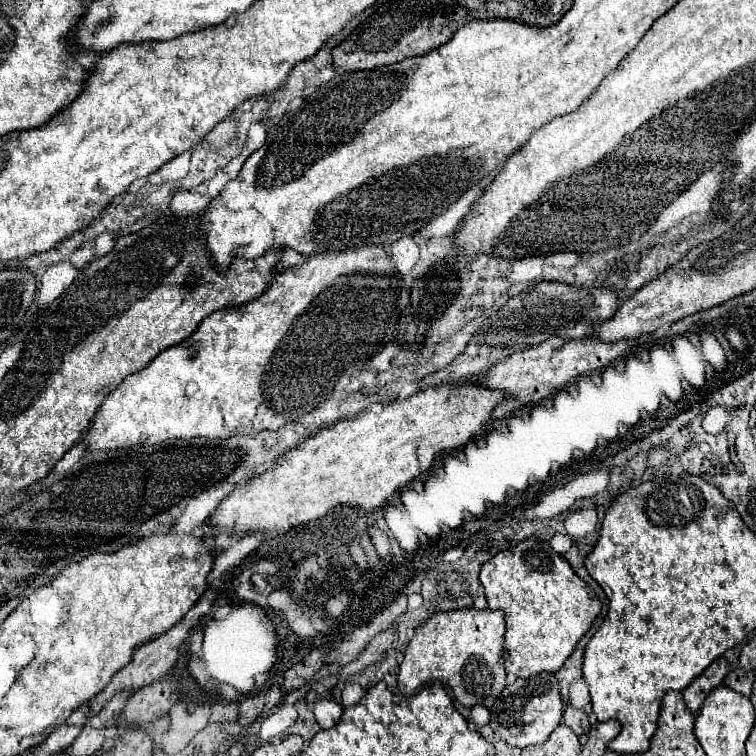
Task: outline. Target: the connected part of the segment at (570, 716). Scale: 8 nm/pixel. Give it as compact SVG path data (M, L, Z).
M566 706L566 710L564 710L564 724L570 726L580 738L586 738L586 730L590 730L588 714L584 710L576 710L570 706Z

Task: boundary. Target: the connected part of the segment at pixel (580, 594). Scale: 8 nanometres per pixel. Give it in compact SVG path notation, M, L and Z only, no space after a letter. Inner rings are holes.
M522 540L516 546L498 552L480 570L480 582L484 586L488 608L500 608L506 614L506 634L504 634L504 666L518 678L528 678L540 672L556 672L566 662L566 658L576 648L578 640L590 630L594 618L602 610L602 602L588 588L588 584L572 570L568 560L554 552L546 542Z

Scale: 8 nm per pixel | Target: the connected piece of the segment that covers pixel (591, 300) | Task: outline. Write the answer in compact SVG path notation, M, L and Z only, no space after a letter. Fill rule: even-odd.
M536 282L530 290L524 290L512 298L508 298L490 318L486 318L476 334L472 336L466 350L446 368L434 373L421 382L421 388L444 384L444 382L460 382L472 378L492 364L502 362L514 352L532 348L552 336L562 338L584 338L592 334L592 326L610 320L620 306L620 300L610 288L578 288L566 282Z

